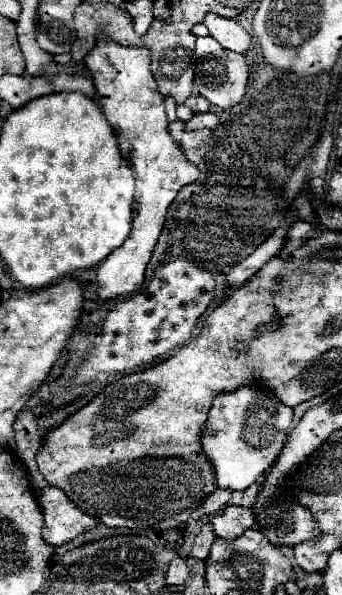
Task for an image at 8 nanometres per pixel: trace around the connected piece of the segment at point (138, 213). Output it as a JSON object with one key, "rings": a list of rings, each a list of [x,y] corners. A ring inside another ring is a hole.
{"rings":[[[107,36],[97,38],[95,48],[85,56],[85,66],[91,72],[95,84],[97,104],[103,108],[107,122],[117,132],[121,154],[129,160],[129,166],[133,166],[137,180],[133,228],[127,240],[99,266],[99,300],[127,296],[143,286],[145,266],[163,230],[169,204],[185,184],[191,184],[199,178],[197,166],[185,158],[181,146],[167,130],[169,120],[165,114],[165,98],[159,94],[157,82],[149,70],[149,56],[151,52],[147,52],[143,46],[121,46]]]}

